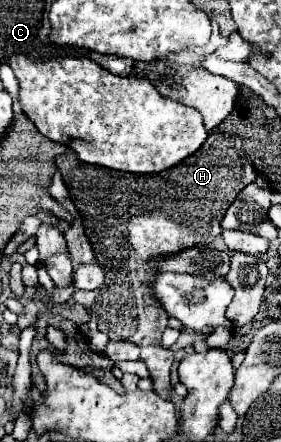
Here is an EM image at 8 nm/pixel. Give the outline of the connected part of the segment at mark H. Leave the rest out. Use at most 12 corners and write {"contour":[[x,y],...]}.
{"contour":[[216,128],[158,174],[58,156],[106,284],[74,300],[170,398],[152,256],[210,244],[256,168]]}

